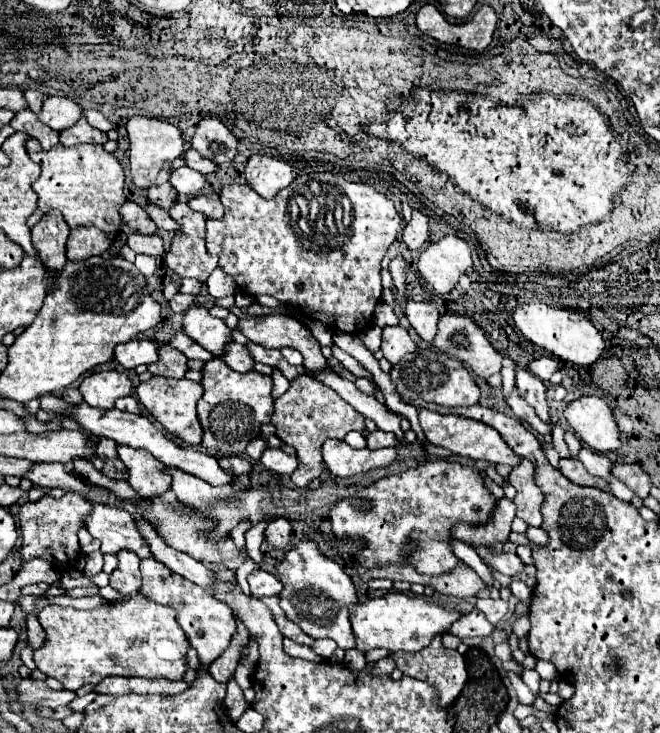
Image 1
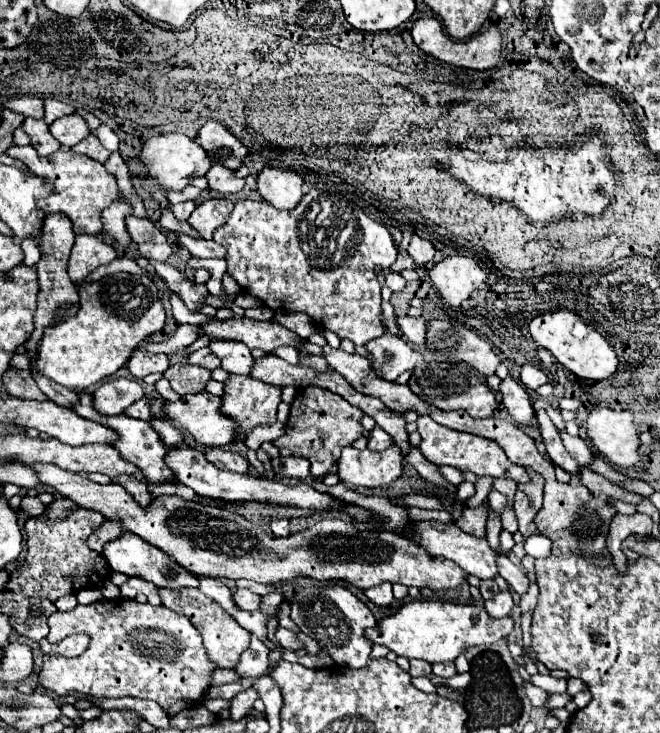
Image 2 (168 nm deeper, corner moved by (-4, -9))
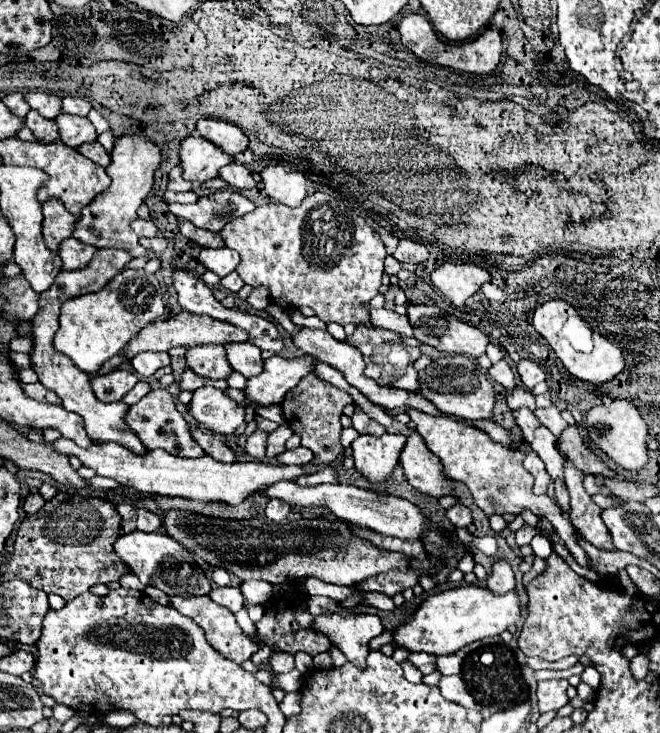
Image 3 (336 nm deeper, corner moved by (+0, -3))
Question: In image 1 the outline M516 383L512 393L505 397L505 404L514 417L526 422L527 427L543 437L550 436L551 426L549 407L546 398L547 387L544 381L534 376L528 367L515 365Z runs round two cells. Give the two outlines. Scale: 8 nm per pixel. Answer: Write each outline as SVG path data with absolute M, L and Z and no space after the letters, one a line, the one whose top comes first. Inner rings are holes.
M515 365L517 390L529 406L532 407L541 422L550 424L549 407L546 398L547 387L544 381L534 376L528 367Z
M513 385L512 393L505 397L505 404L511 409L514 417L528 424L527 427L535 430L540 435L542 434L543 437L550 436L551 426L540 421L535 410L529 406L524 398L521 398L517 386Z

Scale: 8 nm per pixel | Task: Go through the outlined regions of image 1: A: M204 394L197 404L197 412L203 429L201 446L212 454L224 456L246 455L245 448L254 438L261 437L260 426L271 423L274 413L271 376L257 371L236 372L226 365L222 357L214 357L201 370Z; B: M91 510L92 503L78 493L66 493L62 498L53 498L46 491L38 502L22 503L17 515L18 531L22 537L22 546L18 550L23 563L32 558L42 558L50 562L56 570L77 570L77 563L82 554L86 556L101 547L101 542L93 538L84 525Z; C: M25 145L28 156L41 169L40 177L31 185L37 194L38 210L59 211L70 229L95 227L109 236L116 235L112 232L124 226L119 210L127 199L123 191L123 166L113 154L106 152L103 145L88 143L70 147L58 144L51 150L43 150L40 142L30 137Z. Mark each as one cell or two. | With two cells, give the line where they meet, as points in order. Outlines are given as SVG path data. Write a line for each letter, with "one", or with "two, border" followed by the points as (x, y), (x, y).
A: one
B: two, border (83, 524), (77, 530), (81, 554)
C: one

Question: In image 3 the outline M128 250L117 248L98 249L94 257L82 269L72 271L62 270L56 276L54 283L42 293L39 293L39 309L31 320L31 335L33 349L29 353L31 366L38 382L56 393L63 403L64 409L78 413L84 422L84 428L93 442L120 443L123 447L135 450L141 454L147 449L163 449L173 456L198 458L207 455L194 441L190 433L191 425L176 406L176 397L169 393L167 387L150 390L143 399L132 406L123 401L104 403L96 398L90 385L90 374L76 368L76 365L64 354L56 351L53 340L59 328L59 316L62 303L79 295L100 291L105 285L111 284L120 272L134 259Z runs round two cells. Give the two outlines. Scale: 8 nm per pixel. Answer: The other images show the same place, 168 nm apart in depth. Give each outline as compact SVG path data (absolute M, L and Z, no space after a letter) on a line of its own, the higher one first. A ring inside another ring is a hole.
M117 248L98 249L94 257L82 269L72 271L62 270L56 276L54 283L42 293L39 293L39 309L31 320L31 335L33 337L33 349L29 353L31 366L38 382L56 393L63 403L64 409L78 413L84 422L84 428L93 442L120 443L123 447L135 450L137 454L144 452L145 447L135 433L125 425L124 416L129 405L123 401L111 401L104 403L96 398L90 385L90 374L76 368L76 365L64 354L56 351L53 340L59 328L59 316L62 303L68 299L74 299L79 295L100 291L105 285L111 284L120 272L127 269L127 265L134 259L128 250Z
M167 387L150 390L150 393L143 399L129 406L124 416L125 425L128 425L132 432L137 435L145 450L163 449L173 456L185 458L198 458L207 455L204 449L194 441L190 433L191 425L178 411L176 404L176 397L169 393Z

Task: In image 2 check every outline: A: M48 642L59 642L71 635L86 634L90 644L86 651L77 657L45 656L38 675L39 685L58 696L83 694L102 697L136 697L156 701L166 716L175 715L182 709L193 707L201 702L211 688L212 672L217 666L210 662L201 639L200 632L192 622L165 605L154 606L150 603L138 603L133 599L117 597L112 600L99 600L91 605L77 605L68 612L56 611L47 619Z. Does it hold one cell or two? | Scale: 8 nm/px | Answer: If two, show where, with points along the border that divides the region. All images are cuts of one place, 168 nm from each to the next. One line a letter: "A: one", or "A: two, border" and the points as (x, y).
A: one

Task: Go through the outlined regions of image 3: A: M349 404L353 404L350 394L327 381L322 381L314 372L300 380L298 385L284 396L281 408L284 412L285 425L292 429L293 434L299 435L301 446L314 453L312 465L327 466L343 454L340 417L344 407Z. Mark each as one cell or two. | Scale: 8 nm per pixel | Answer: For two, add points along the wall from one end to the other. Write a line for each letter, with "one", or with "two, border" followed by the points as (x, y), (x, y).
A: one

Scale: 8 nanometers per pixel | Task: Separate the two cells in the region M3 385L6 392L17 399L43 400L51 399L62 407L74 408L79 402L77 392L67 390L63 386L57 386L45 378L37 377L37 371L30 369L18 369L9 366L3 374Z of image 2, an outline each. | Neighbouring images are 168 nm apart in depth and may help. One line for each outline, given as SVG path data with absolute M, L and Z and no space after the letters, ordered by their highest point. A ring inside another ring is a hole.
M9 366L3 374L3 385L6 392L17 399L37 400L38 402L47 399L34 380L32 368L18 369L18 367Z
M33 369L32 375L34 376L34 380L36 380L36 384L38 384L38 388L46 395L46 398L51 399L54 403L62 407L74 408L75 404L79 402L77 392L67 390L63 386L57 386L56 383L49 382L45 378L37 377L37 371Z

